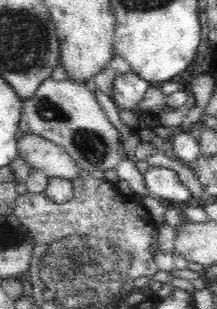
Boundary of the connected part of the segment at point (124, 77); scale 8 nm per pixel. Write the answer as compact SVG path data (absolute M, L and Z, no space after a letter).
M133 71L117 74L117 78L113 80L113 88L111 88L111 99L119 111L130 110L136 113L139 102L143 101L150 87L149 83Z

